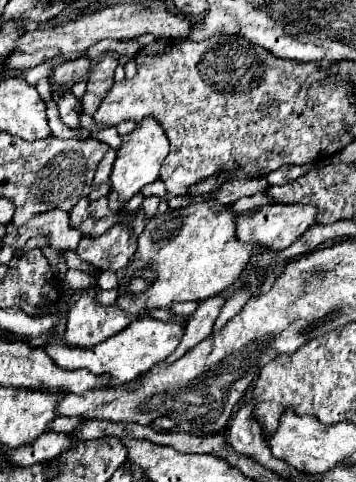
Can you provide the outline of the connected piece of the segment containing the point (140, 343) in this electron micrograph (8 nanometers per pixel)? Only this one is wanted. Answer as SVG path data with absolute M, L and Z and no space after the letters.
M142 316L134 320L130 326L126 326L122 332L106 338L104 342L96 344L94 348L76 348L72 344L48 344L44 350L46 354L64 370L80 370L86 368L96 376L108 374L110 382L108 386L122 386L126 382L132 382L146 370L150 370L154 364L166 360L174 348L178 346L178 340L182 338L182 324L176 322L160 322L148 316Z

